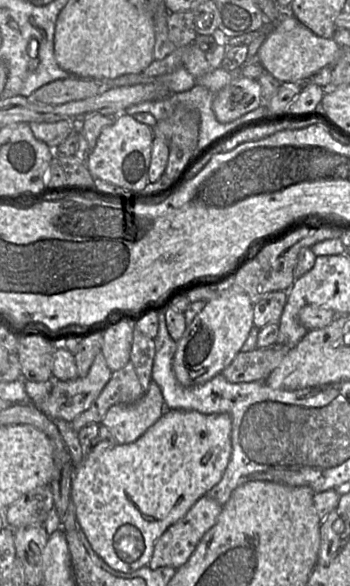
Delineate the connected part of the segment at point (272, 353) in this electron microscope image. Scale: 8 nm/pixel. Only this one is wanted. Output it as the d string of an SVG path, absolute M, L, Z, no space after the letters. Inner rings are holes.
M285 345L240 351L221 374L232 383L265 381L291 347Z

